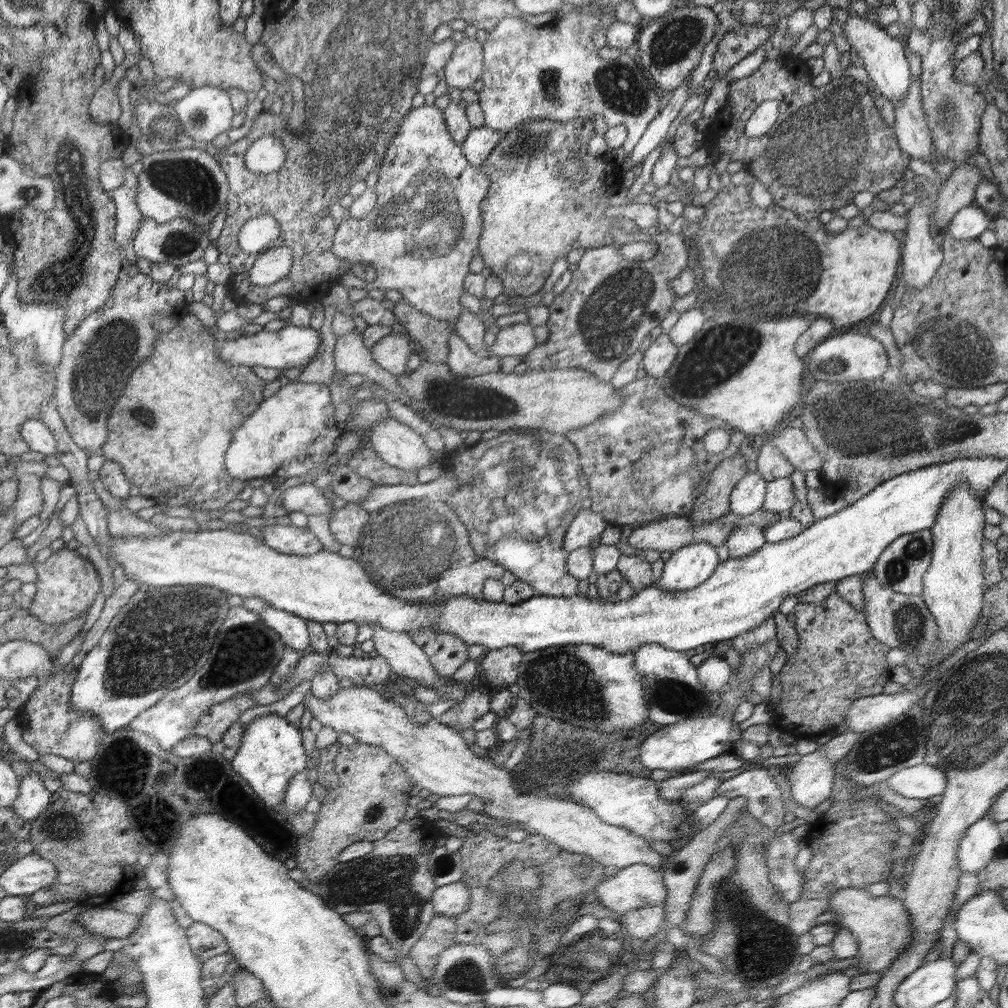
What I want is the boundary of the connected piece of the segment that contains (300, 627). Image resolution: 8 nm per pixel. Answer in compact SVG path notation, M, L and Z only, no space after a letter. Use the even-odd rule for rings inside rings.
M266 607L259 615L270 628L279 632L287 646L291 646L300 654L307 654L311 651L307 627L309 620L272 607Z

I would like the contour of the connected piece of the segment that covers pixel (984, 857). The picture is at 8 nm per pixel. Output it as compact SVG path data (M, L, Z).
M988 817L978 820L966 831L959 845L959 869L977 874L998 852L1003 844L998 824Z

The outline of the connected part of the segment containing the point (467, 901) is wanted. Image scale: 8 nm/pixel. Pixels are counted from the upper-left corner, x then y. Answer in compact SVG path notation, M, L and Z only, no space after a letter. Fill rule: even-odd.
M460 880L443 887L436 887L431 902L435 913L454 919L470 910L473 895L466 881Z

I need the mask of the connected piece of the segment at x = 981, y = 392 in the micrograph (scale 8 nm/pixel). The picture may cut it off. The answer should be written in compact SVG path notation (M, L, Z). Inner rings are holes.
M996 383L974 388L947 387L944 399L949 402L950 406L964 409L970 405L976 405L981 408L988 404L998 403L1006 396L1007 383Z

